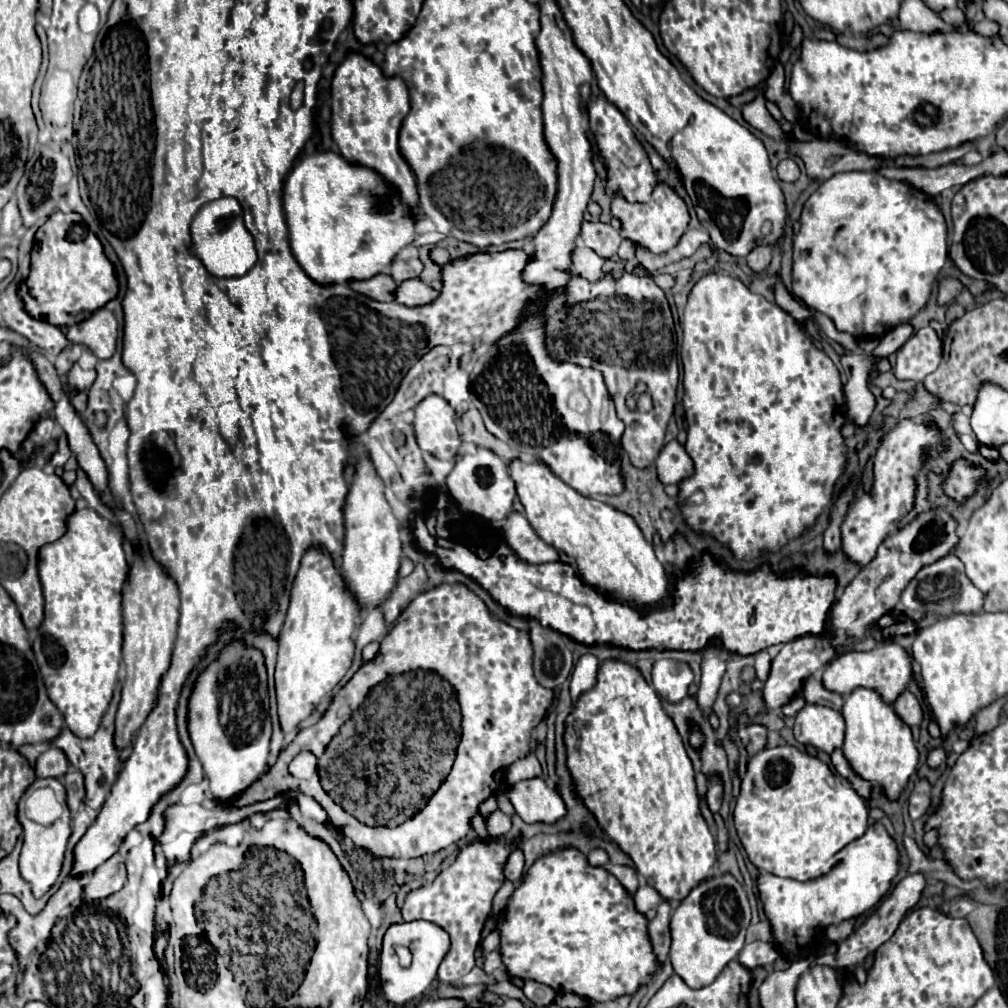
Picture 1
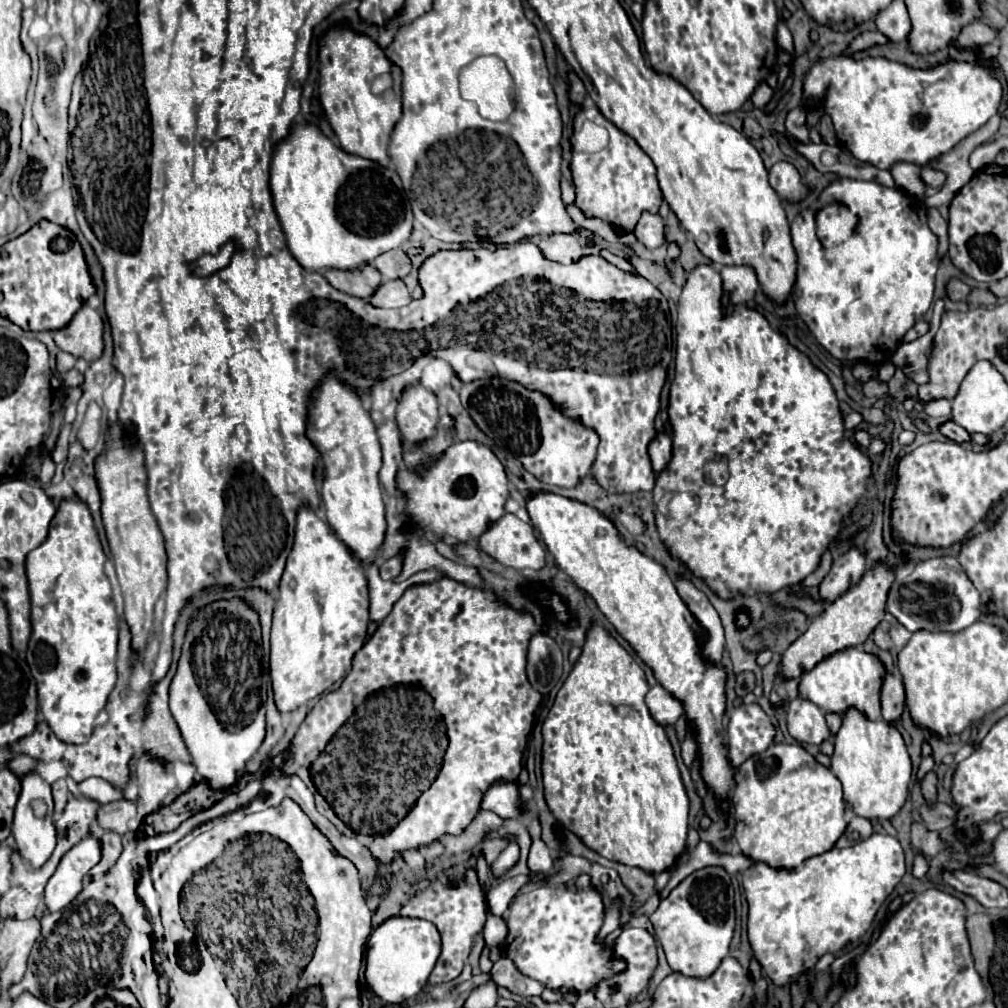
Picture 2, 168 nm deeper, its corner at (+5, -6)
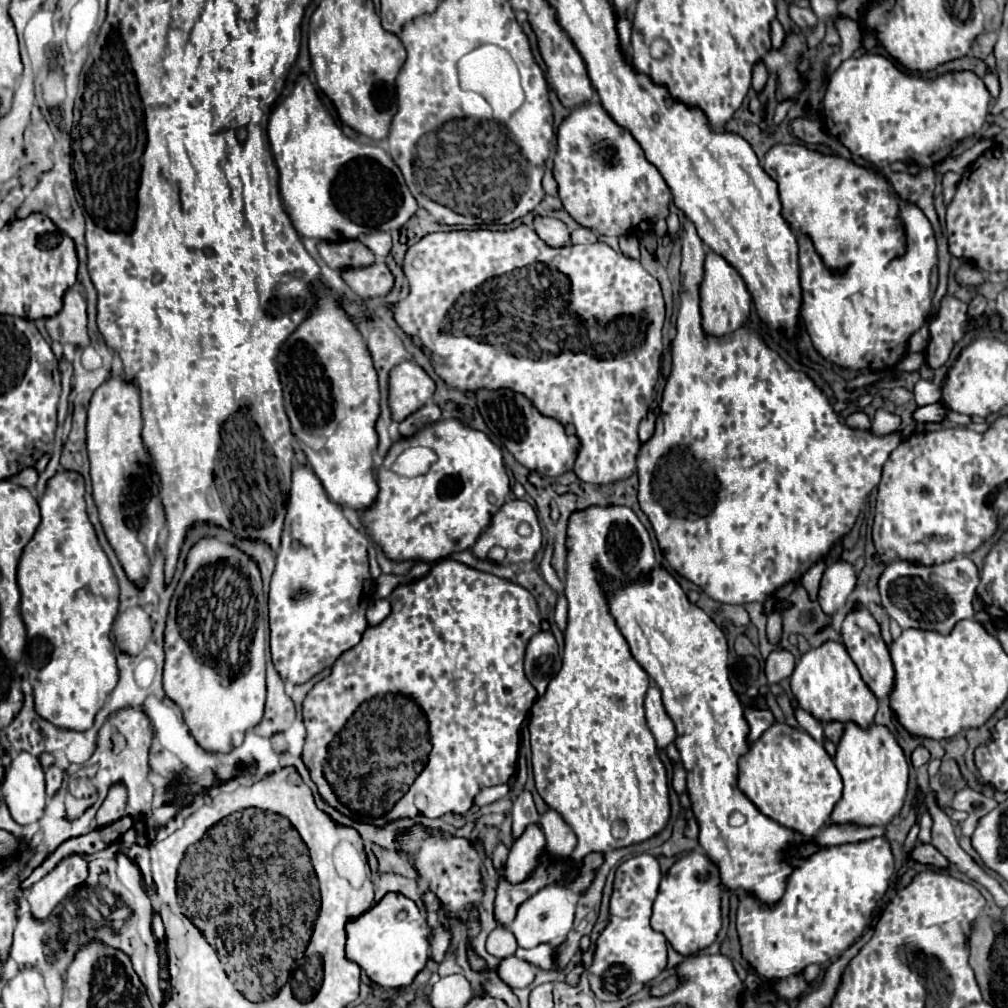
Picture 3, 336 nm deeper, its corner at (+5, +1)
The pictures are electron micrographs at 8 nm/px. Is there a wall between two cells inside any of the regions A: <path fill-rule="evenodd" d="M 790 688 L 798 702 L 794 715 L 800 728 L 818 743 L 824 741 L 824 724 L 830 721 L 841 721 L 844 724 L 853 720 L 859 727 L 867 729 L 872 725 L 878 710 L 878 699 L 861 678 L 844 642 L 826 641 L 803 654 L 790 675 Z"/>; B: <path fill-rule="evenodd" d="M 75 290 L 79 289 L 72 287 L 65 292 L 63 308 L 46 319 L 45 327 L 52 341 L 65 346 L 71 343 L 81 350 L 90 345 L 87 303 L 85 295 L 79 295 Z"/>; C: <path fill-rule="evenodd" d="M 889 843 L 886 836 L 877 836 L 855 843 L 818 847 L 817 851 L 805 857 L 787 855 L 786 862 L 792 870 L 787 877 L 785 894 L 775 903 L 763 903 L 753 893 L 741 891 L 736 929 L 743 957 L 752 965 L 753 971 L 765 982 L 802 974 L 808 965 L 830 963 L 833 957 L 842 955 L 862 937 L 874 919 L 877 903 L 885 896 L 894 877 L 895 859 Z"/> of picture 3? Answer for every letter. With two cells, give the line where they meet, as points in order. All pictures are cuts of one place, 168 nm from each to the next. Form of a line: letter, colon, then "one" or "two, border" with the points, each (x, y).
A: two, border (798, 708), (800, 707), (810, 712), (823, 724)
B: one
C: one

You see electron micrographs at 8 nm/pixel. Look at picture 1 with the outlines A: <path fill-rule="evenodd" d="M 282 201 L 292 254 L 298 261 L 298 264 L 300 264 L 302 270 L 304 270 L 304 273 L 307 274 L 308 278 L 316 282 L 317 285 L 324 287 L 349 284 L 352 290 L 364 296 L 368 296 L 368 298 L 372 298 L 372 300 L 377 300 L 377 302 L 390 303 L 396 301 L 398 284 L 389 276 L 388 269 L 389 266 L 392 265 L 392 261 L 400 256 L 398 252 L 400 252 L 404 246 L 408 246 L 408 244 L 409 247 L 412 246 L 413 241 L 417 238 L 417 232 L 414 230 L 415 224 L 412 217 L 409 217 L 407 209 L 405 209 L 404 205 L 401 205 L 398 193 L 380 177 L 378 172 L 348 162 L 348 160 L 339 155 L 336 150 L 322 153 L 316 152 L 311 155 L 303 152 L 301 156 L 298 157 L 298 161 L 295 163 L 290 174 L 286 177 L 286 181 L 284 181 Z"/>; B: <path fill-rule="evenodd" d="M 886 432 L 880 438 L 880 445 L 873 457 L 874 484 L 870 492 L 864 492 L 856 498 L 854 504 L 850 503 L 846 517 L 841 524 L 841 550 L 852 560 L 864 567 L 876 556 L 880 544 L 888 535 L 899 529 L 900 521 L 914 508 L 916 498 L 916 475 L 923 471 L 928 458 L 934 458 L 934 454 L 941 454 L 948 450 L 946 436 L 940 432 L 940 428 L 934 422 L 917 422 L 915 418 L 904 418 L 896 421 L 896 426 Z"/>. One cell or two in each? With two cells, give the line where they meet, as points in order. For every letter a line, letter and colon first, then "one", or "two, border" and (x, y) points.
A: two, border (387, 272), (378, 273), (366, 280), (353, 280), (348, 283)
B: one

